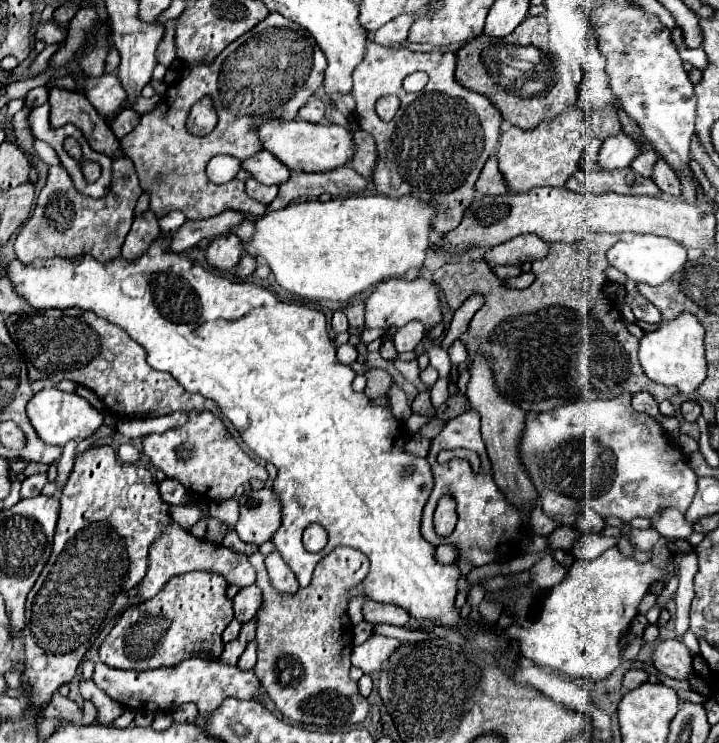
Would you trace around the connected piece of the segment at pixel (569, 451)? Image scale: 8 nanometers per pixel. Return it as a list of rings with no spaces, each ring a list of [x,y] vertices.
[[[621,393],[613,399],[577,399],[577,403],[559,405],[551,411],[529,415],[519,441],[519,457],[539,493],[543,513],[551,517],[557,517],[557,513],[567,507],[591,507],[601,517],[613,515],[625,523],[633,517],[649,519],[665,507],[675,507],[685,513],[697,491],[697,475],[687,467],[685,453],[669,441],[653,417],[631,407],[629,393]]]

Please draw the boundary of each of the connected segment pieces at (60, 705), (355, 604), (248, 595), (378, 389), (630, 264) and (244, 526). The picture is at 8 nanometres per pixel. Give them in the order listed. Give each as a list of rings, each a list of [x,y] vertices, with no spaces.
[[[53,693],[53,699],[47,707],[41,709],[43,717],[55,717],[55,719],[65,719],[69,723],[79,723],[83,717],[83,709],[71,701],[69,697],[63,697],[59,693]]]
[[[353,597],[351,601],[349,601],[349,617],[351,617],[351,621],[357,625],[359,621],[363,621],[363,615],[361,615],[361,607],[363,607],[363,603],[365,603],[367,599],[365,597]]]
[[[249,585],[249,587],[243,587],[235,599],[233,599],[233,607],[235,607],[235,619],[239,623],[247,623],[251,621],[257,611],[261,609],[261,603],[263,603],[263,595],[261,595],[261,589],[257,589],[257,585]]]
[[[365,363],[367,371],[365,371],[365,377],[367,377],[367,387],[365,387],[365,395],[369,399],[377,399],[377,397],[383,397],[385,391],[389,389],[389,385],[393,383],[391,375],[383,369],[375,369],[375,367],[369,367]]]
[[[621,235],[621,239],[607,251],[609,265],[625,273],[629,279],[649,285],[661,285],[671,279],[675,273],[683,271],[687,261],[687,249],[681,247],[677,241],[661,235]]]
[[[271,487],[249,489],[239,499],[239,521],[235,531],[245,543],[263,545],[271,541],[281,525],[281,501]]]

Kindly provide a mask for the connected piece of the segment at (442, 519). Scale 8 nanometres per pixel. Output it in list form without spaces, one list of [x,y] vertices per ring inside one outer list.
[[[449,494],[443,496],[435,511],[435,531],[439,535],[451,535],[457,523],[456,503]]]

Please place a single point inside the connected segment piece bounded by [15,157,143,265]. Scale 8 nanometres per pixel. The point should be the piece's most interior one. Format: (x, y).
(67, 223)

